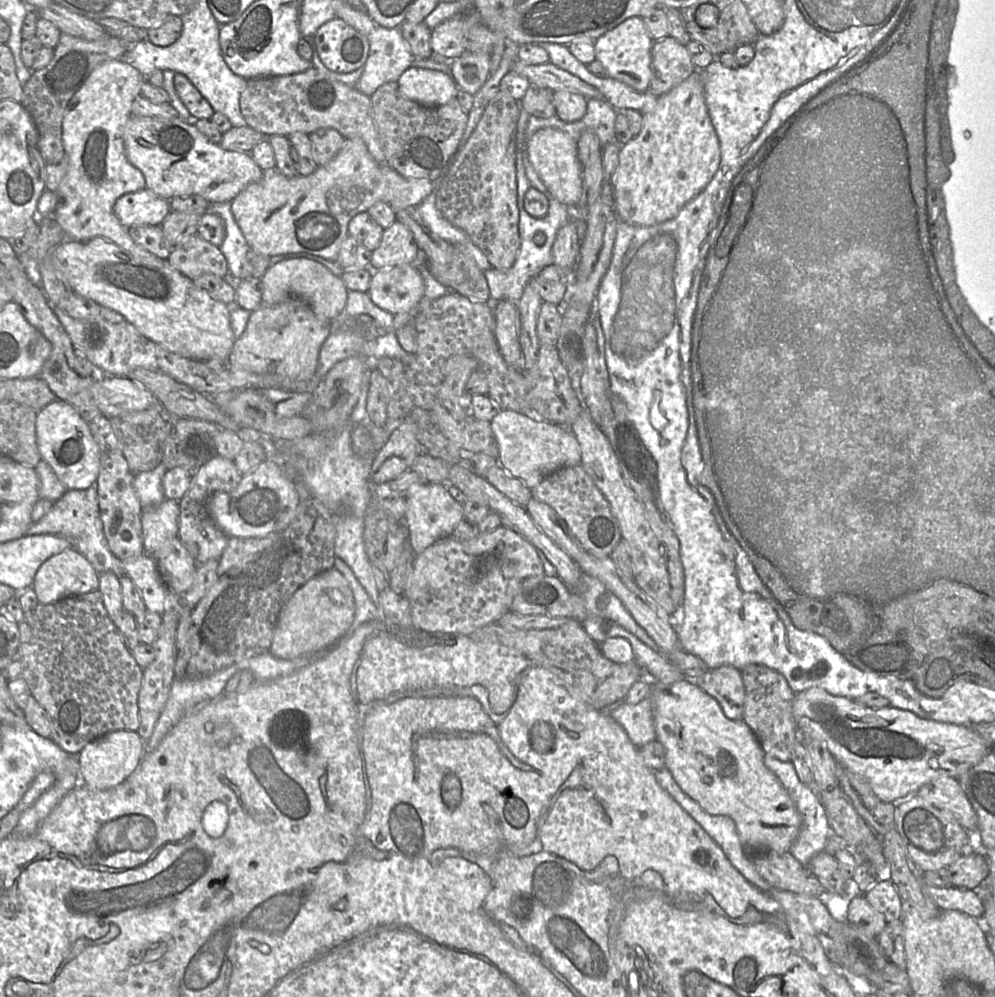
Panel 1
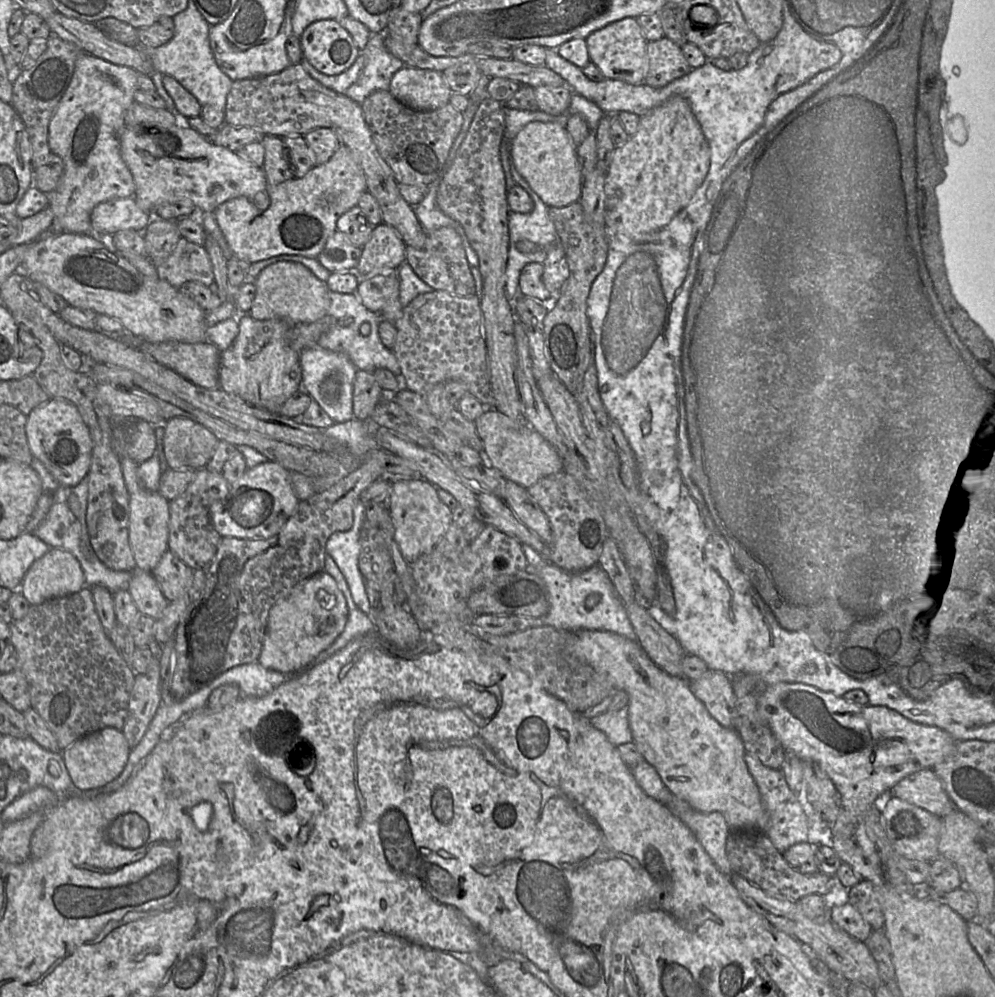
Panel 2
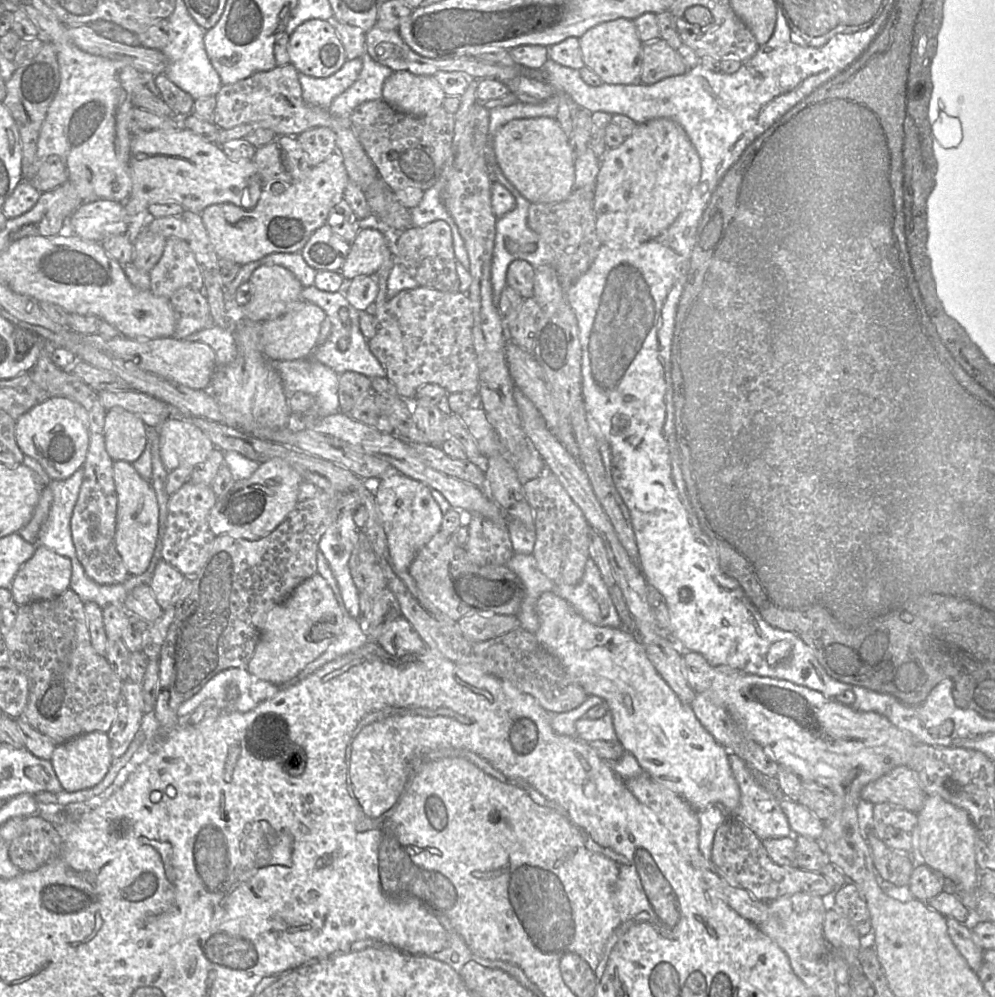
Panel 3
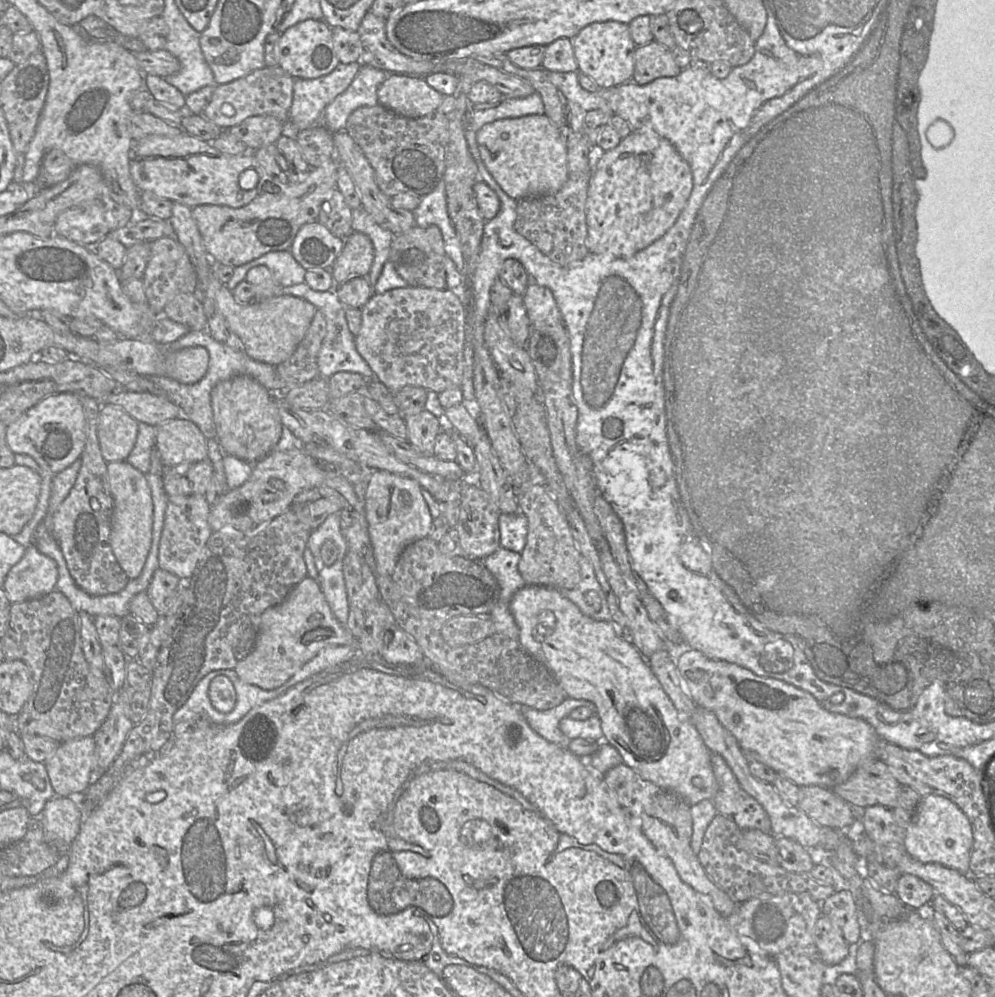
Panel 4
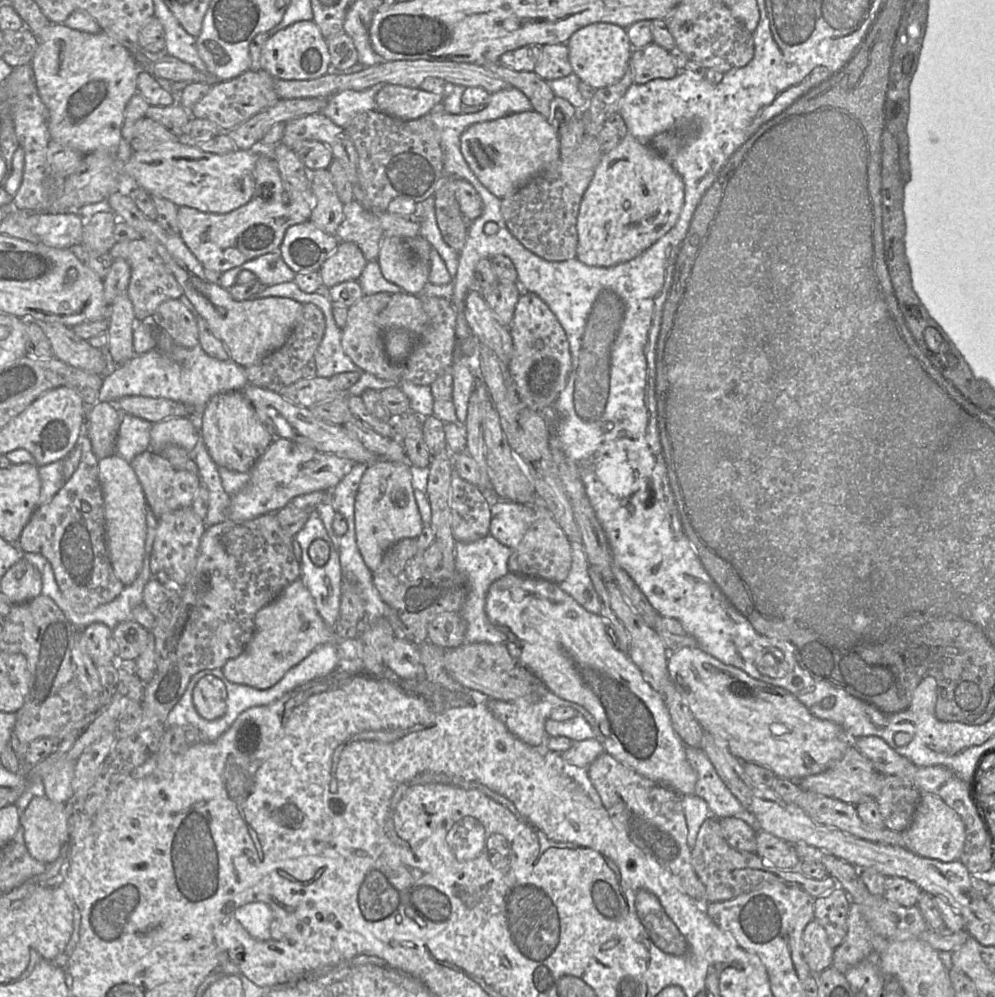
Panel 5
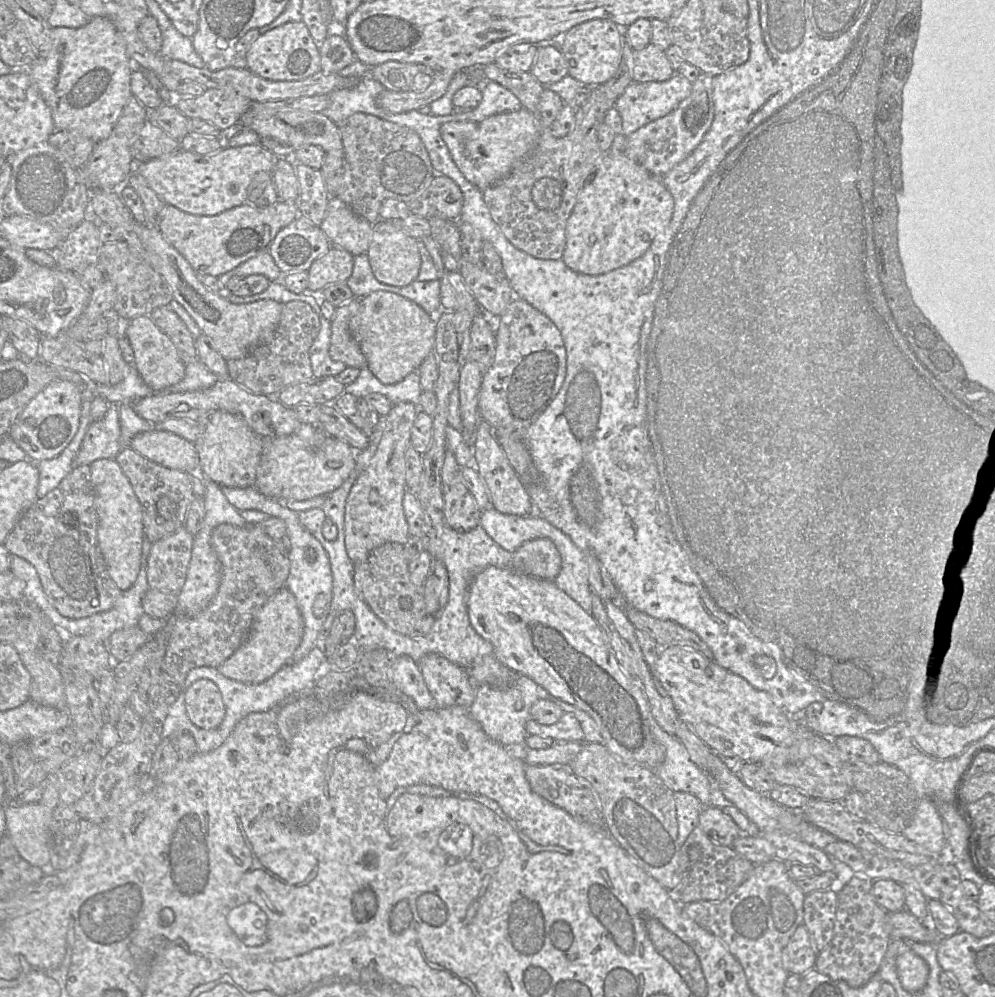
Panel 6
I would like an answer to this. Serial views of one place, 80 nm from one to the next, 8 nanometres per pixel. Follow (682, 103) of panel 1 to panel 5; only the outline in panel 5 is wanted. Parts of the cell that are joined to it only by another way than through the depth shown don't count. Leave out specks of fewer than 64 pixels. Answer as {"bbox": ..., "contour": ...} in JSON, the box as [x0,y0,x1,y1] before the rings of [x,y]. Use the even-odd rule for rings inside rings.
{"bbox":[576,135,684,267],"contour":[[[627,135],[611,151],[603,152],[582,197],[576,226],[576,259],[588,266],[610,267],[637,257],[676,224],[683,203],[684,183],[672,164],[655,152],[648,141]]]}

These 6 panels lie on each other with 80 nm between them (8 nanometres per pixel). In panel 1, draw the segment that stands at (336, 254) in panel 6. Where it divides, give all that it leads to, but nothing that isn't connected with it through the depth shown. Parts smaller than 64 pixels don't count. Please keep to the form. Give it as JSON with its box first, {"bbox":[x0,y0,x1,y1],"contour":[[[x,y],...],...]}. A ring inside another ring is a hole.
{"bbox":[370,221,420,268],"contour":[[[399,221],[384,229],[380,245],[372,251],[370,268],[419,263],[420,249],[410,229]]]}

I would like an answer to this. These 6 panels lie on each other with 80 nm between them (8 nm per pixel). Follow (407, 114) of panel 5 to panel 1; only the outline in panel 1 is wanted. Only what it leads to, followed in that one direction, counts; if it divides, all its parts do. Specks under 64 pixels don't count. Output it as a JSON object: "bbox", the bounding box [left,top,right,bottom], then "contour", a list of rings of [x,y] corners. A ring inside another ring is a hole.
{"bbox":[397,66,458,107],"contour":[[[410,66],[397,80],[401,93],[421,105],[438,107],[456,98],[458,88],[448,73]]]}

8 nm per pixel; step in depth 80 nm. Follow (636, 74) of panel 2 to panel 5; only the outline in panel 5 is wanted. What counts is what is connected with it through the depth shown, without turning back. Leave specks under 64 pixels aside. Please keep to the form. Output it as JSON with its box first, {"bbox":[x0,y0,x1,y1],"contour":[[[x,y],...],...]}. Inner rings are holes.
{"bbox":[566,22,634,89],"contour":[[[596,22],[578,29],[566,45],[572,73],[596,89],[615,84],[624,76],[634,49],[629,41],[627,29],[607,22]]]}

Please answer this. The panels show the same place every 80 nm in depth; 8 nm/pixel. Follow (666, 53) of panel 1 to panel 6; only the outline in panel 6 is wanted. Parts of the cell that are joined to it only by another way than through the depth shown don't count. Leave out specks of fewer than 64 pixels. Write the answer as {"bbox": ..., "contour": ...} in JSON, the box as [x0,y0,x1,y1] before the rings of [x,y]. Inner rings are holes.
{"bbox":[633,43,676,82],"contour":[[[653,43],[633,52],[633,82],[663,82],[669,80],[676,71],[665,52]]]}

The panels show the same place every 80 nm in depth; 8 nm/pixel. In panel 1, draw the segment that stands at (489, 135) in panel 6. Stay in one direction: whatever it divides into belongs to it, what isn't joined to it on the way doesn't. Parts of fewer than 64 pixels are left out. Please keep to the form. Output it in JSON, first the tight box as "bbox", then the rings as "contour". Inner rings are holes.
{"bbox":[525,127,585,207],"contour":[[[547,127],[537,130],[525,145],[528,160],[549,194],[566,206],[578,207],[584,201],[585,187],[575,141],[567,133]]]}

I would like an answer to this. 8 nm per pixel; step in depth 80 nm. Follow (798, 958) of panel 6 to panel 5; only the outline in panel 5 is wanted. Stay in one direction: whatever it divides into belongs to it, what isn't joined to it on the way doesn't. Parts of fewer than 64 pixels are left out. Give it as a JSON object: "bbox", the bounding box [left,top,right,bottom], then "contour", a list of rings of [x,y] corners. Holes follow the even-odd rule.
{"bbox":[803,920,835,975],"contour":[[[812,920],[803,932],[803,956],[812,974],[818,975],[831,967],[835,948],[829,944],[822,925]]]}

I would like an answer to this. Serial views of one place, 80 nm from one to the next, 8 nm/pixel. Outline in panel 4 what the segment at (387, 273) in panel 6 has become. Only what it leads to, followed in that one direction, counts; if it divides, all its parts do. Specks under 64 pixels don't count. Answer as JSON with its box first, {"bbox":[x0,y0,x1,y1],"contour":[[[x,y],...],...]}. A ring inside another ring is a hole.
{"bbox":[389,225,447,290],"contour":[[[416,225],[408,231],[394,236],[389,261],[396,264],[397,272],[407,281],[408,286],[445,290],[447,289],[445,256],[443,236],[439,227],[431,225],[421,228]]]}

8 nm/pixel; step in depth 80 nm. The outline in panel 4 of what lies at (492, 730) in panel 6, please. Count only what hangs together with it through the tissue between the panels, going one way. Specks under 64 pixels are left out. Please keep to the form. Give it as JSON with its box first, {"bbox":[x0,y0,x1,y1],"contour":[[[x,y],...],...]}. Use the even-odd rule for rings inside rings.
{"bbox":[522,698,593,747],"contour":[[[567,698],[552,709],[537,710],[522,707],[522,711],[527,723],[538,735],[550,743],[566,747],[570,739],[561,732],[559,723],[562,719],[569,717],[572,710],[581,706],[593,705],[583,699]]]}

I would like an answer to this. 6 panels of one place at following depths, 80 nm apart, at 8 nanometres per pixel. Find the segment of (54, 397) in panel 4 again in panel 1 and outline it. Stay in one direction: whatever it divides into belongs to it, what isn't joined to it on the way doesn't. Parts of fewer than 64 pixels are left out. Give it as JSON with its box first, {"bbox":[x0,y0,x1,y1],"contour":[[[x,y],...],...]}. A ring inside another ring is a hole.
{"bbox":[36,399,100,490],"contour":[[[56,399],[38,410],[36,418],[36,436],[42,460],[49,464],[59,481],[68,490],[84,490],[96,483],[100,470],[98,446],[88,424],[71,404]]]}

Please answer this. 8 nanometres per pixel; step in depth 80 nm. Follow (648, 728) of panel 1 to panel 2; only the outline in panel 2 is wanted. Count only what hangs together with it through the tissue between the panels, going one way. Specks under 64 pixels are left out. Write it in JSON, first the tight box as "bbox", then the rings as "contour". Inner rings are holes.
{"bbox":[590,707,633,746],"contour":[[[627,707],[615,712],[606,712],[603,715],[594,716],[590,719],[590,722],[616,746],[633,742]]]}

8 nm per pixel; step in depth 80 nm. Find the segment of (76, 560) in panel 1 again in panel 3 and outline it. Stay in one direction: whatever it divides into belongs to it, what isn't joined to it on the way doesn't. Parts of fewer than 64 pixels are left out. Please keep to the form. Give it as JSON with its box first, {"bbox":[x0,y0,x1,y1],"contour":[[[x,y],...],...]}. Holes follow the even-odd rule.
{"bbox":[10,546,71,606],"contour":[[[43,546],[26,561],[10,586],[12,600],[19,606],[59,596],[70,587],[71,561]]]}

